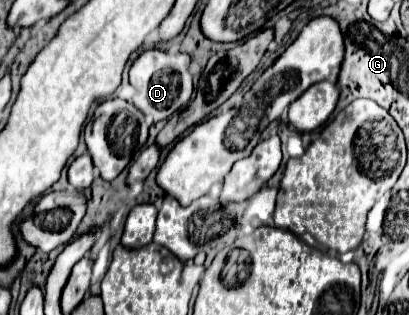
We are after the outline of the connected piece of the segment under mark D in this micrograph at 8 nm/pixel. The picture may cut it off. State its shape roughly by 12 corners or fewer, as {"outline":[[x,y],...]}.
{"outline":[[141,52],[129,70],[133,104],[149,124],[193,94],[191,56]]}

